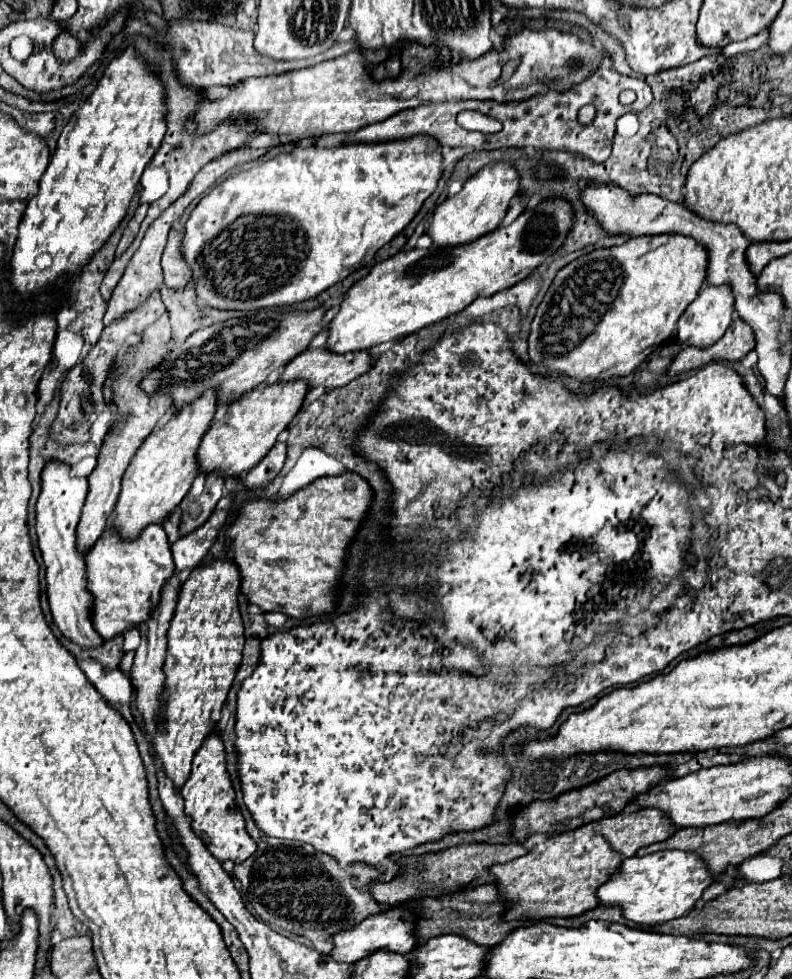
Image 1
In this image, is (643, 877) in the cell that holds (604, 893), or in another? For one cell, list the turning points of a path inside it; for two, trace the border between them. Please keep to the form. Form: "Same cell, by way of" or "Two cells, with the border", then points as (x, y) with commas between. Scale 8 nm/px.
Same cell, by way of (625, 891)

